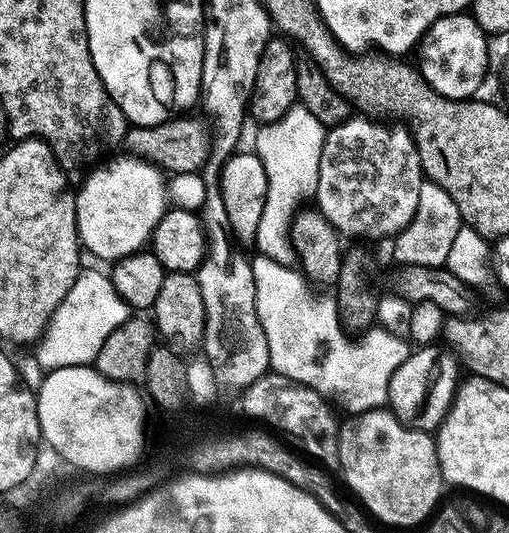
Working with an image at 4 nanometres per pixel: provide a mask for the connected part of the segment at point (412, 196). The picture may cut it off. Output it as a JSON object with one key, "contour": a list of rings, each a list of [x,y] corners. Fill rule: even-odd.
{"contour":[[[350,116],[345,121],[340,122],[335,127],[332,127],[326,133],[325,143],[323,144],[323,152],[319,156],[319,180],[317,181],[317,192],[315,195],[316,209],[320,210],[321,215],[329,221],[337,230],[337,233],[342,236],[348,236],[351,234],[352,239],[359,240],[365,236],[367,238],[381,238],[384,234],[389,236],[396,236],[405,226],[408,225],[412,217],[415,216],[416,209],[419,205],[419,188],[423,181],[423,175],[421,173],[421,161],[419,160],[419,152],[417,151],[417,145],[413,139],[412,134],[409,131],[408,125],[405,124],[393,124],[397,126],[384,126],[384,121],[374,120],[369,116],[359,116],[363,118],[356,118],[356,116]]]}

